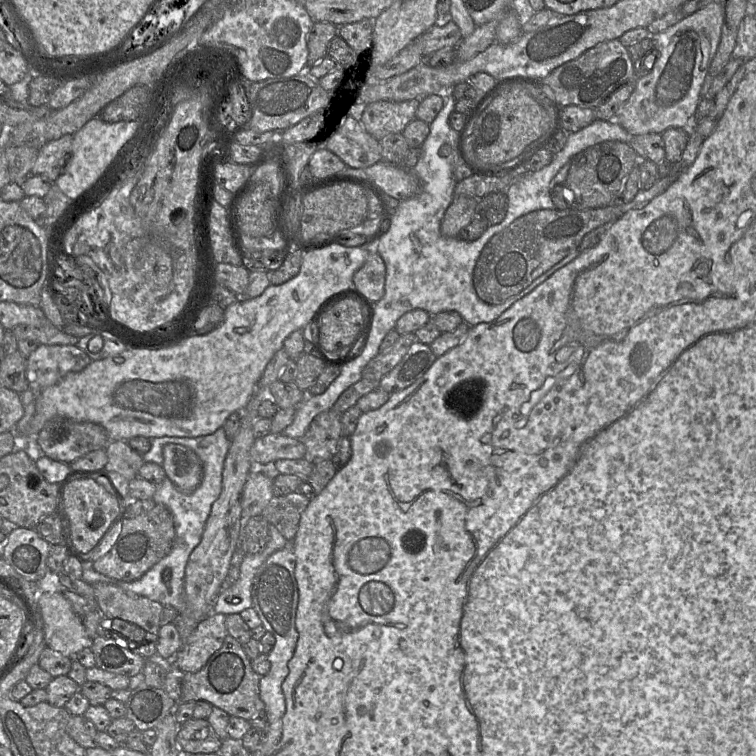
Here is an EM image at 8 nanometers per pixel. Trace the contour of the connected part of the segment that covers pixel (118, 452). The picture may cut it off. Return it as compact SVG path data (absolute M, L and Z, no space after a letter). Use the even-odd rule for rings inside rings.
M111 441L106 447L108 462L105 470L117 472L128 481L138 477L138 472L145 463L142 456L134 451L127 441Z

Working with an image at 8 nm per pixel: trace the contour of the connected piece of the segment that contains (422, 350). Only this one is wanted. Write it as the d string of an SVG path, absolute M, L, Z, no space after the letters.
M415 341L400 362L381 378L379 388L389 394L406 389L426 373L436 358L430 345Z

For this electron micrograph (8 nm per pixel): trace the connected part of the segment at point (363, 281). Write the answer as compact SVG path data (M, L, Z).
M373 246L361 268L353 275L353 284L362 294L376 303L385 292L386 266L380 254Z

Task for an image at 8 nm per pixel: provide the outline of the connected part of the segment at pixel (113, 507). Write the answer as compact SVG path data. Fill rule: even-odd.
M82 479L70 482L64 489L64 515L69 523L73 549L80 555L89 555L100 538L117 519L117 500L93 480Z

